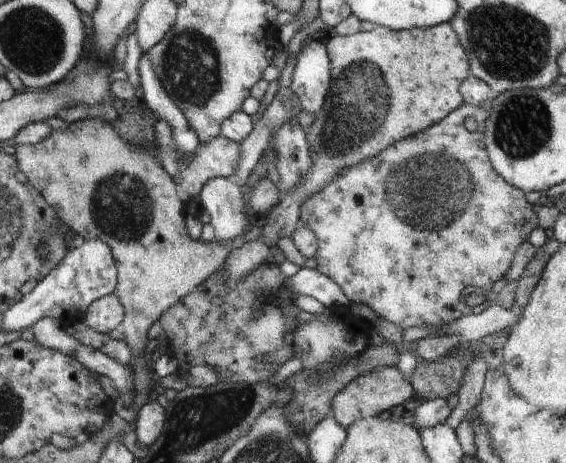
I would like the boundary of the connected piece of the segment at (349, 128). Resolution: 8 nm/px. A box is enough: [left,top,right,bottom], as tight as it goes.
[222,23,470,279]

